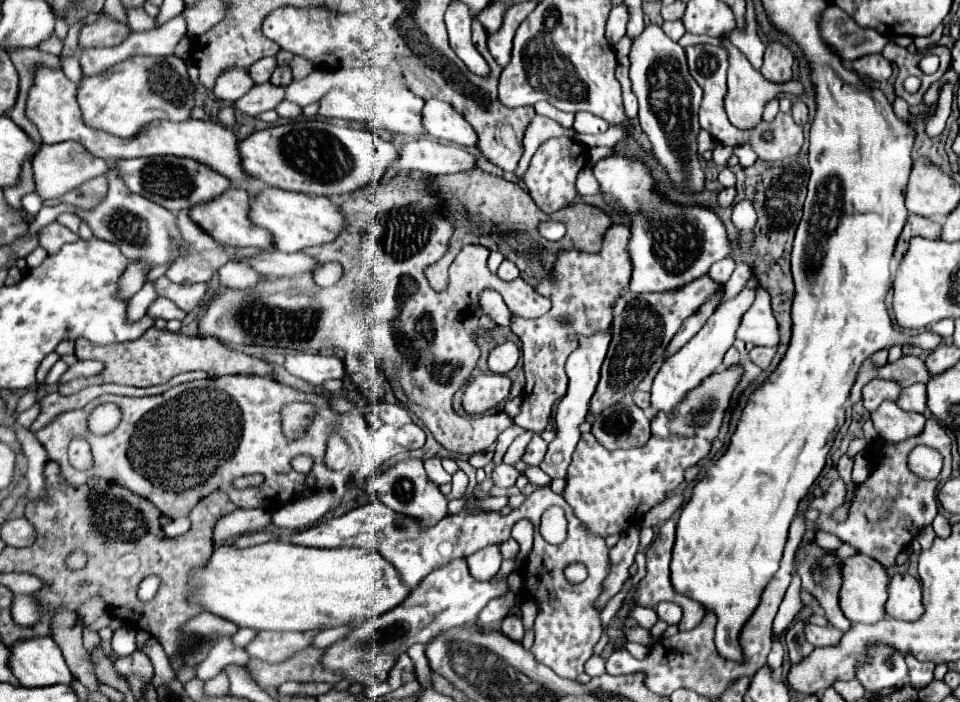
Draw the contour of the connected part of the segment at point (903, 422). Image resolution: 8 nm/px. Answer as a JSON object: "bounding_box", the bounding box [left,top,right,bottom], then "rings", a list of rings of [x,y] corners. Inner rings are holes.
{"bounding_box":[872,401,926,445],"rings":[[[884,401],[876,413],[872,413],[872,421],[876,431],[884,441],[892,441],[894,445],[916,437],[924,431],[926,417],[920,413],[904,413],[894,401]]]}

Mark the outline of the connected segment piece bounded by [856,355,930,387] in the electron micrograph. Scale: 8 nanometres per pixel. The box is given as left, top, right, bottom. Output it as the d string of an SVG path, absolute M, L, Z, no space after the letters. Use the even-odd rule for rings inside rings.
M904 355L896 363L888 363L882 369L874 369L872 365L868 365L866 371L860 371L860 375L856 379L856 387L864 387L874 377L892 379L892 381L900 383L902 387L930 381L930 373L928 373L924 361L920 357L914 357L914 355Z

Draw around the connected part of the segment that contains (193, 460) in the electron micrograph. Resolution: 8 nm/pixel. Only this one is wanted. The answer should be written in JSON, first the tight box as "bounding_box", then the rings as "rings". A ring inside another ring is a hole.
{"bounding_box":[36,375,370,519],"rings":[[[226,375],[226,377],[216,377],[216,379],[204,379],[204,381],[190,381],[190,383],[182,383],[178,387],[168,389],[162,395],[154,395],[154,397],[142,397],[142,399],[130,399],[130,397],[118,397],[118,395],[102,395],[98,399],[94,399],[92,403],[88,403],[82,409],[72,409],[72,411],[64,411],[60,413],[52,423],[48,423],[46,427],[36,431],[36,439],[44,445],[44,449],[48,451],[50,461],[60,463],[62,473],[66,477],[66,481],[74,487],[80,487],[88,477],[98,475],[98,477],[108,477],[110,481],[116,481],[118,485],[124,485],[126,489],[132,489],[132,493],[152,501],[166,517],[170,519],[178,519],[178,517],[188,517],[188,513],[192,511],[192,507],[202,501],[206,495],[214,493],[214,491],[224,491],[228,493],[230,501],[240,507],[240,509],[256,509],[262,507],[270,513],[274,513],[276,509],[280,509],[282,505],[290,503],[294,499],[294,495],[298,493],[298,489],[304,487],[304,475],[296,473],[290,465],[290,461],[296,455],[310,455],[314,459],[312,465],[312,475],[316,477],[316,489],[336,489],[342,487],[350,481],[354,469],[342,469],[338,471],[330,471],[324,465],[324,451],[326,451],[326,441],[330,437],[330,433],[336,429],[338,423],[338,431],[340,435],[348,441],[350,449],[354,453],[362,451],[362,443],[366,441],[366,437],[370,435],[370,421],[362,411],[350,411],[350,413],[336,413],[334,409],[330,409],[328,397],[326,395],[318,395],[318,393],[304,393],[298,391],[294,387],[282,385],[272,377],[260,377],[260,375]],[[292,401],[306,401],[306,403],[314,403],[316,415],[310,423],[310,429],[306,431],[304,437],[296,439],[296,441],[288,441],[282,433],[282,421],[280,421],[280,409],[286,403]],[[102,403],[114,403],[118,405],[122,419],[118,423],[118,427],[114,431],[110,431],[108,435],[94,435],[88,431],[88,415],[92,413],[94,407],[102,405]],[[76,435],[84,435],[88,439],[88,443],[92,445],[92,469],[88,471],[78,471],[72,469],[72,465],[68,463],[68,443],[72,437]],[[252,473],[260,473],[266,479],[266,487],[262,487],[262,491],[236,491],[232,487],[232,481],[236,477],[242,475],[252,475]]]}

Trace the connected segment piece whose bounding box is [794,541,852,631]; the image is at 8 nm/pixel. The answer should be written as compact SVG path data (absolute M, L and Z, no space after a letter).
M810 541L796 551L794 571L802 579L802 589L806 589L812 597L816 597L818 603L822 605L830 625L834 625L840 631L848 631L852 627L852 623L844 617L844 613L840 611L840 605L838 605L838 593L840 593L840 585L842 585L842 559L836 557L836 551L834 549L822 549Z

